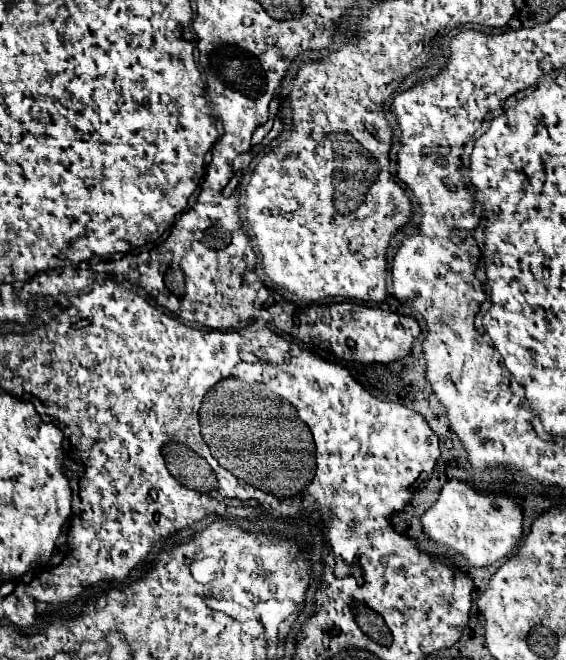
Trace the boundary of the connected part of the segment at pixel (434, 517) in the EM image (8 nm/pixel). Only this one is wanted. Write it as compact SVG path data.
M450 480L442 488L436 504L422 516L424 534L462 554L468 566L492 566L496 560L512 554L522 536L522 506L514 496L516 492L488 494L468 482Z

